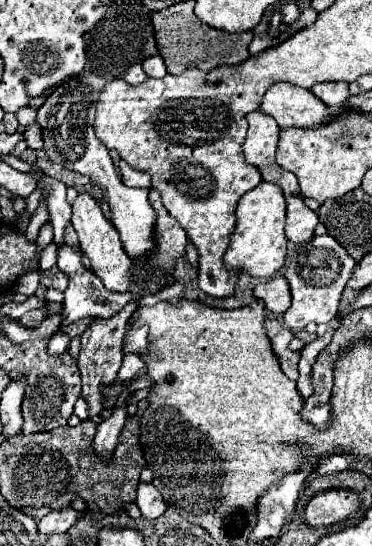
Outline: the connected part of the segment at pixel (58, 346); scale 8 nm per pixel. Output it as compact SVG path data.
M59 330L59 332L51 338L51 342L49 342L49 354L53 354L53 356L63 354L63 352L67 350L67 344L69 344L69 338L65 336L65 332Z

